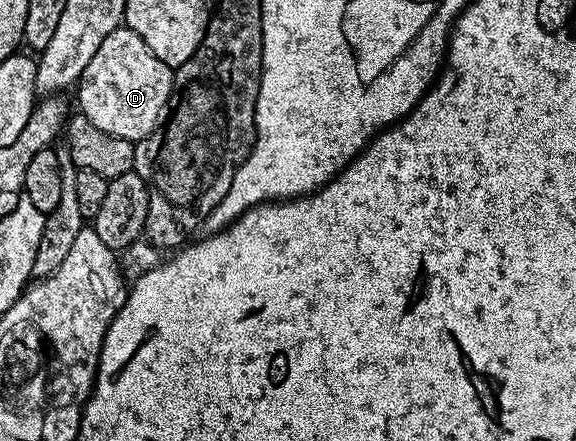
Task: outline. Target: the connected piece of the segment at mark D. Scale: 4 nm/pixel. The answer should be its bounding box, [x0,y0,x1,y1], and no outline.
[80,26,174,142]

